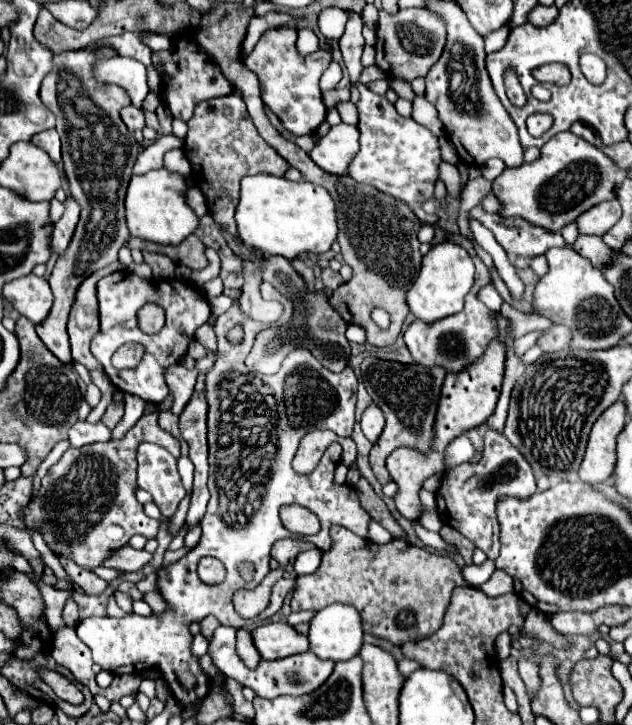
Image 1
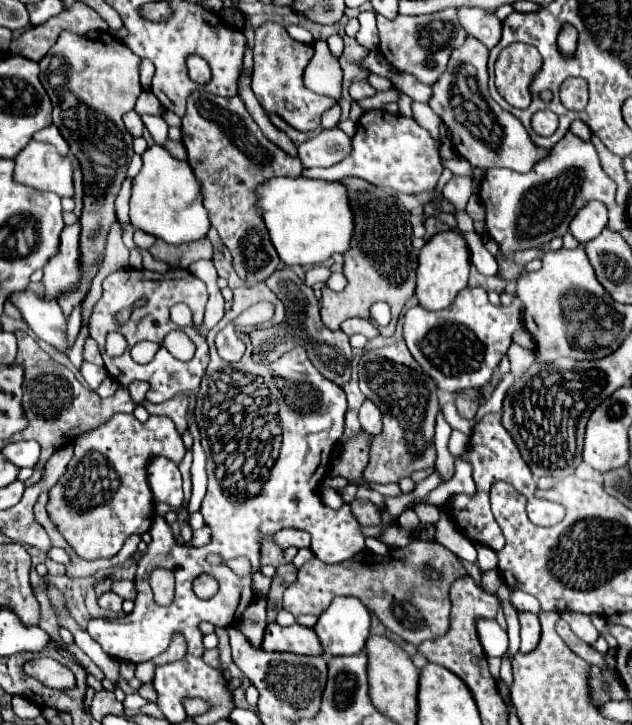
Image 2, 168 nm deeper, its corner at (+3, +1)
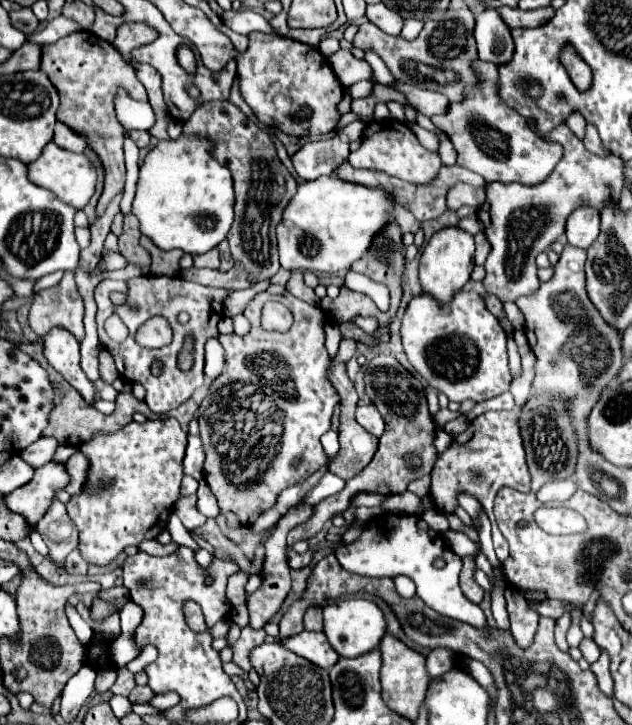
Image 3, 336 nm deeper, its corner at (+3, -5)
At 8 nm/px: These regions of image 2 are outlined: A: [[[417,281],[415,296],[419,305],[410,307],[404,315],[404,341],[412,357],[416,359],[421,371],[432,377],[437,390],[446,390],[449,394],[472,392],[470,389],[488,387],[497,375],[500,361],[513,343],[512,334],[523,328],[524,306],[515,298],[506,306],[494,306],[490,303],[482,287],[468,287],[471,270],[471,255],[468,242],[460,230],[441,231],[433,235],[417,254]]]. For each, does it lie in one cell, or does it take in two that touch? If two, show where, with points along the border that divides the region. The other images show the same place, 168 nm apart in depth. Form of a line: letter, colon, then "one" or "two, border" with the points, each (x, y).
A: two, border (467, 286), (446, 307), (439, 310), (427, 310), (419, 305)

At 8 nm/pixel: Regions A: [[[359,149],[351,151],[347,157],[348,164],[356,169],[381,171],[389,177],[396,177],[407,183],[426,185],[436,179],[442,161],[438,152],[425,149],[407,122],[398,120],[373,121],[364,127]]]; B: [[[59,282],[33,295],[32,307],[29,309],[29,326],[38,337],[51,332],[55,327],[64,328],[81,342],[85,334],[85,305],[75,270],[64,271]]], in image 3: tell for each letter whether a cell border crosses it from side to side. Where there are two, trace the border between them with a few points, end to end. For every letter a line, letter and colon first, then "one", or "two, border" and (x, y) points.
A: one
B: one

